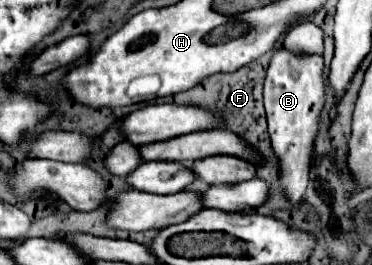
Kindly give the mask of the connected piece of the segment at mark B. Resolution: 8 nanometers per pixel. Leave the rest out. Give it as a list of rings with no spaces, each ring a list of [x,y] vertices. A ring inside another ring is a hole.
[[[277,50],[267,68],[265,112],[269,122],[269,136],[275,154],[283,166],[283,190],[293,202],[301,202],[311,170],[311,148],[319,130],[319,116],[325,104],[325,78],[321,56],[293,56],[287,50]]]

